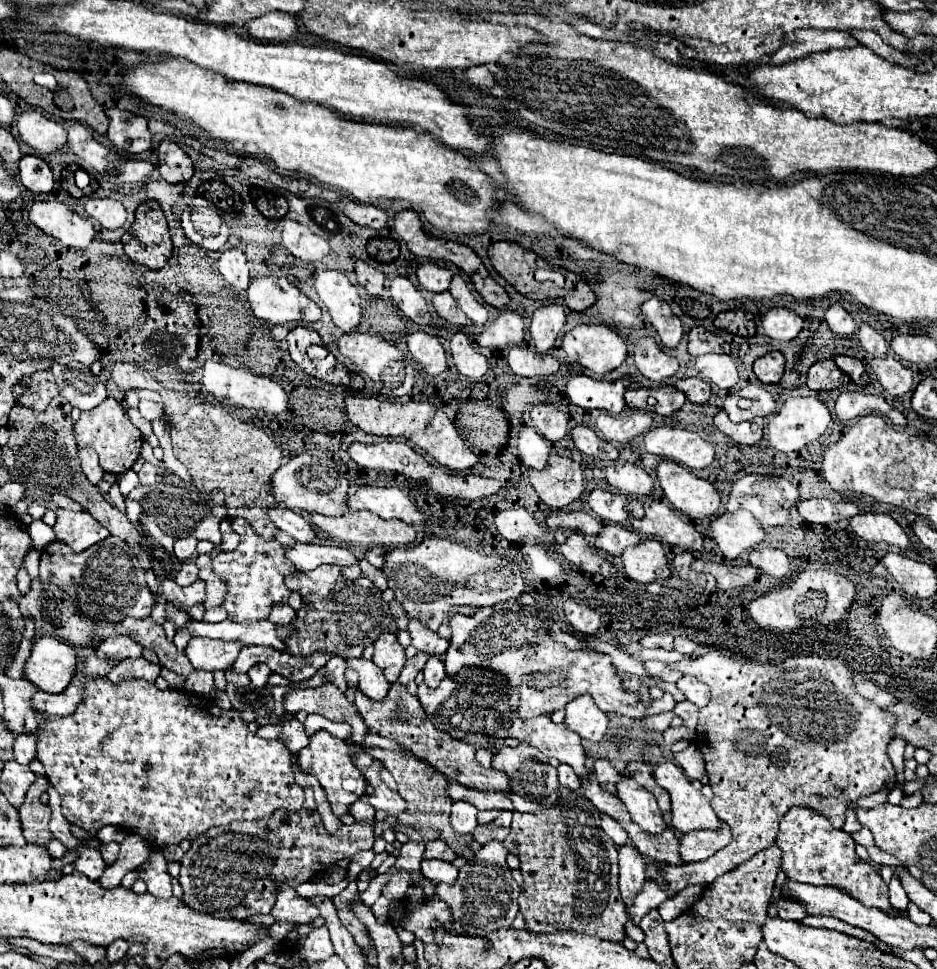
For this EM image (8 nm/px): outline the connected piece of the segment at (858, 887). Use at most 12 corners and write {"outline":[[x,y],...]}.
{"outline":[[792,808],[776,838],[788,878],[892,910],[848,832]]}

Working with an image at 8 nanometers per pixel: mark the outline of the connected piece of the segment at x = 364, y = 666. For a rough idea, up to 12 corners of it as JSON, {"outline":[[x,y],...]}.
{"outline":[[348,658],[348,666],[360,676],[360,690],[382,700],[390,682],[382,670],[364,658]]}

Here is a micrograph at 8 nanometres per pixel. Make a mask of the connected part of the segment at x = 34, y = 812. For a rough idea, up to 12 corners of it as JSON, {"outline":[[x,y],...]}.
{"outline":[[46,776],[30,786],[20,806],[26,842],[46,846],[54,836],[48,828],[50,808],[40,802]]}

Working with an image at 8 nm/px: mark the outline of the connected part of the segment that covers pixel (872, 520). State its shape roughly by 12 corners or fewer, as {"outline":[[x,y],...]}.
{"outline":[[858,514],[850,526],[866,542],[910,546],[904,528],[888,514]]}

